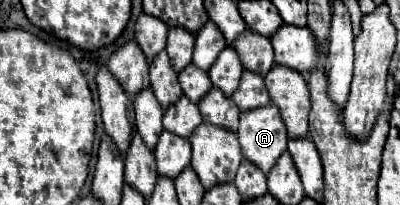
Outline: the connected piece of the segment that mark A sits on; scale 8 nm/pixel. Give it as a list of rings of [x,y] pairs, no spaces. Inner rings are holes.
[[[275,104],[241,112],[237,136],[243,156],[259,166],[265,174],[287,150],[287,128]]]

